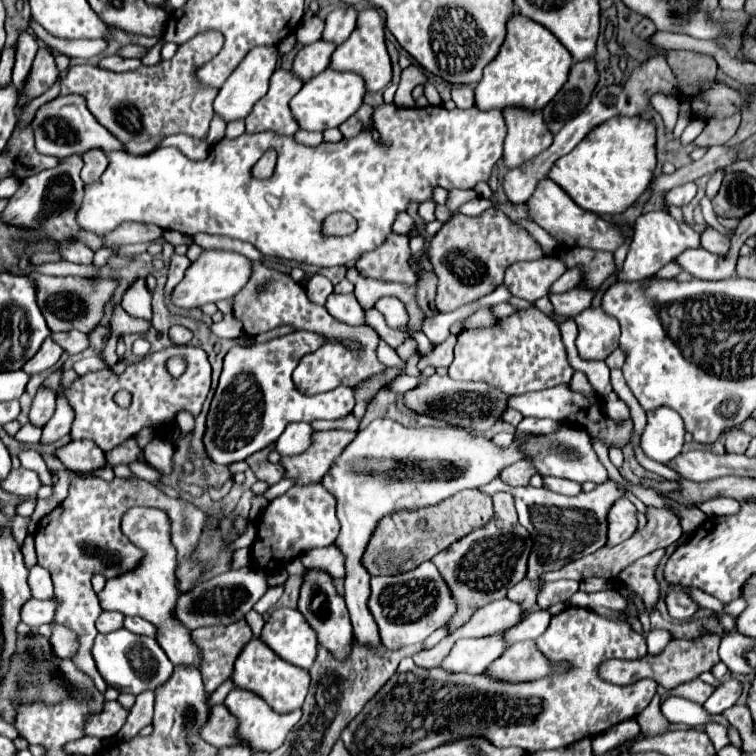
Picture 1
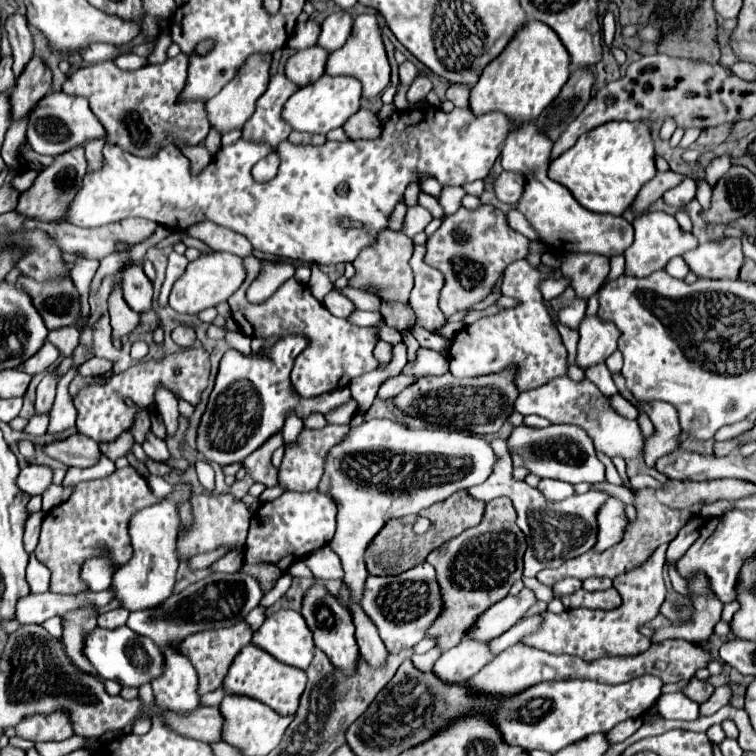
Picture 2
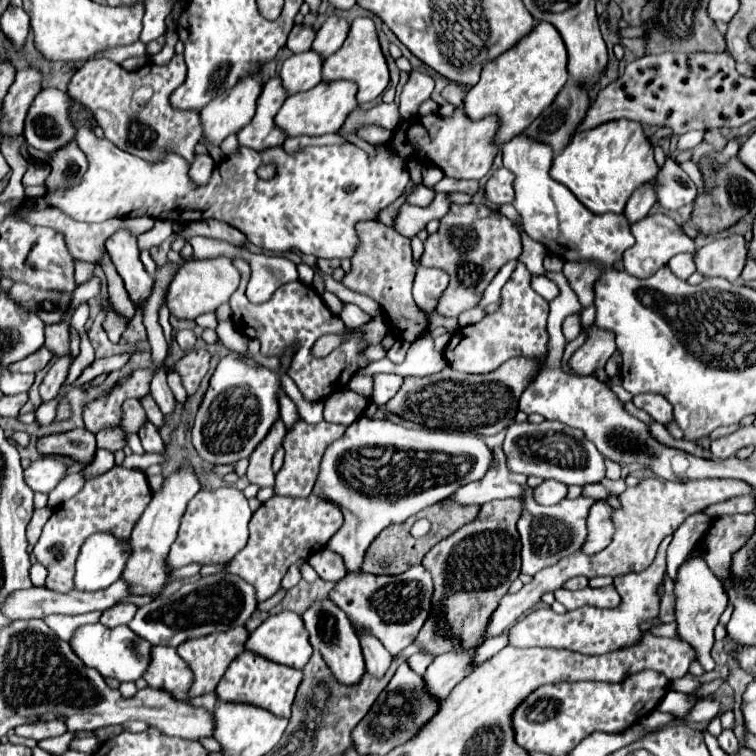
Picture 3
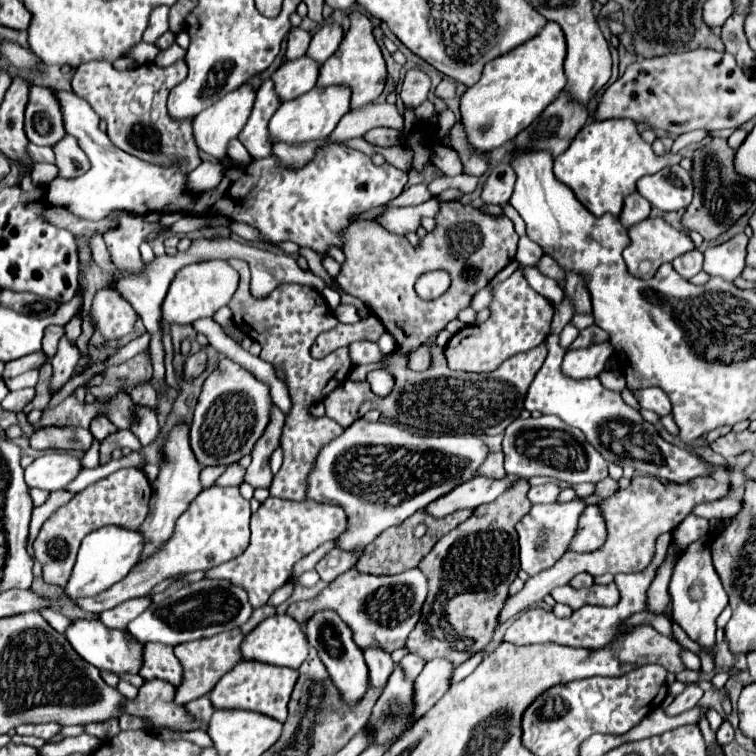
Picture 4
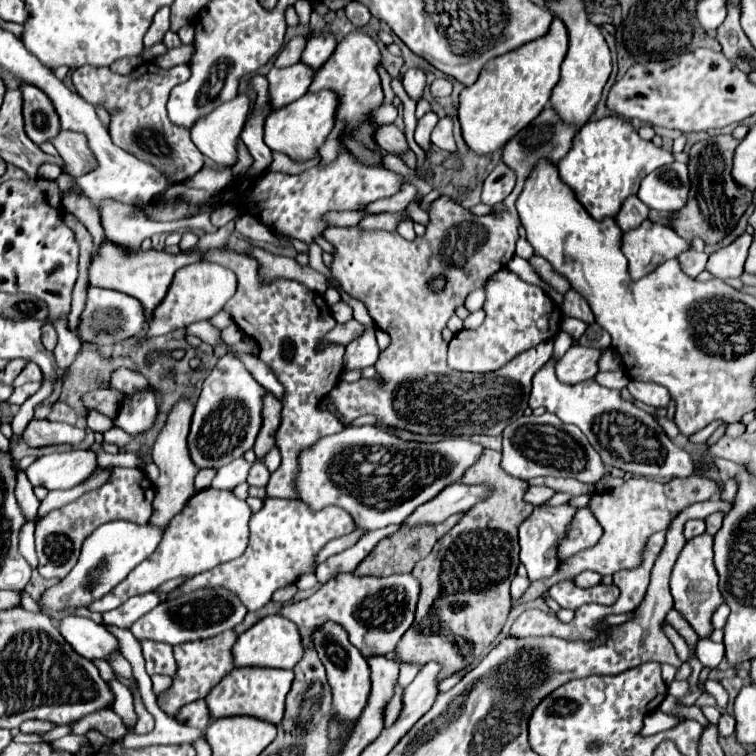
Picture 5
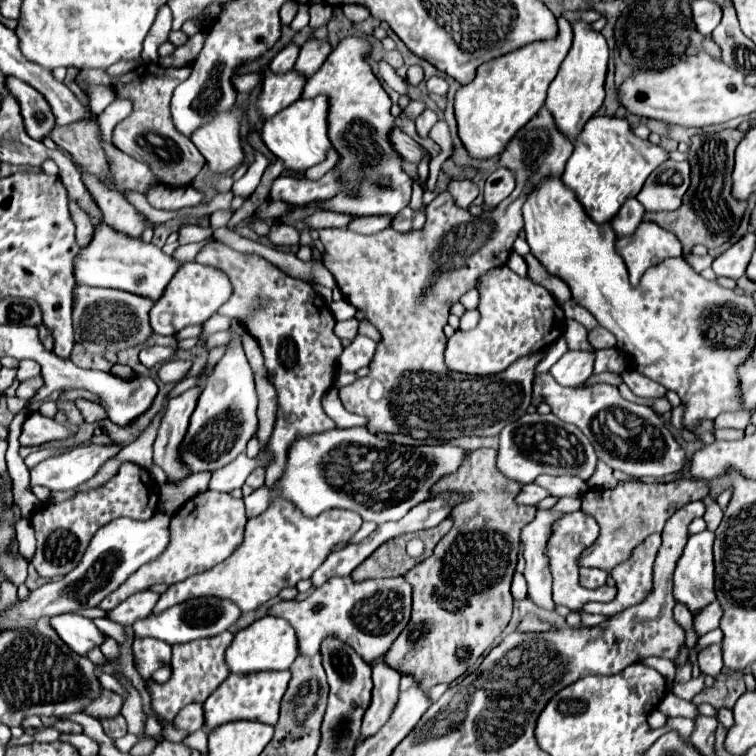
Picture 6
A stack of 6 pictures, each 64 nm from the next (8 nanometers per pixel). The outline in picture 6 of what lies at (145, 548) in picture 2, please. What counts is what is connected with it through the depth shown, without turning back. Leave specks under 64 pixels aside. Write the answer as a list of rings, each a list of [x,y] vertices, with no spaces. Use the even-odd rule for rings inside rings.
[[[196,386],[168,400],[168,410],[158,428],[158,436],[154,442],[154,464],[158,464],[166,472],[168,482],[180,482],[192,474],[180,460],[180,444],[188,430],[188,422],[196,408],[198,396],[200,388]]]

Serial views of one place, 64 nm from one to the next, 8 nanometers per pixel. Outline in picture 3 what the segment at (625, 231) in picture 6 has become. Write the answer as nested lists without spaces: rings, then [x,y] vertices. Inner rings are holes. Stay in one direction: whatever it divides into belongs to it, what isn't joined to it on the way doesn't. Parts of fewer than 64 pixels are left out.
[[[646,182],[644,186],[640,186],[628,200],[626,204],[626,218],[630,222],[638,222],[642,220],[644,216],[648,216],[650,208],[656,204],[656,192],[654,192],[654,184],[652,182]]]

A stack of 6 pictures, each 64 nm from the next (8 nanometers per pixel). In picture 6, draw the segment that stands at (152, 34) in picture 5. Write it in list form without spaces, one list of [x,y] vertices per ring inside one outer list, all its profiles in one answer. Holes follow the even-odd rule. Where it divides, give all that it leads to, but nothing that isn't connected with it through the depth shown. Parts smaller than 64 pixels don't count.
[[[160,8],[146,40],[144,40],[144,50],[142,50],[142,60],[144,62],[158,62],[158,46],[162,42],[166,42],[168,32],[170,32],[170,24],[172,24],[172,12],[170,8]]]

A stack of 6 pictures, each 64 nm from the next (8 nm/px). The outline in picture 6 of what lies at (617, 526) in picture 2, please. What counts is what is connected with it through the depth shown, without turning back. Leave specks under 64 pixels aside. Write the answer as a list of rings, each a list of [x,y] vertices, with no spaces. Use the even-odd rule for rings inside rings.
[[[572,512],[566,514],[560,524],[556,524],[554,534],[552,534],[552,542],[548,542],[548,558],[552,564],[552,574],[554,574],[554,602],[562,604],[570,610],[580,610],[586,602],[610,602],[616,596],[616,588],[612,586],[600,586],[596,590],[586,590],[578,584],[578,556],[580,552],[584,552],[588,546],[594,544],[594,540],[598,538],[600,528],[596,524],[596,520],[592,516],[586,516],[584,512]]]

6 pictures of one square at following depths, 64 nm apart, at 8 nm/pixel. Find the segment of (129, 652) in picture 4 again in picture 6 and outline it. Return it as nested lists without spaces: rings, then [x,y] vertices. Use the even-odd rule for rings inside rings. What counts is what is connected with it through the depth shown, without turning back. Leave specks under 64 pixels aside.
[[[60,614],[52,618],[52,628],[68,644],[68,648],[72,648],[80,656],[86,656],[92,648],[102,646],[106,640],[102,630],[98,630],[94,622],[80,614]]]

